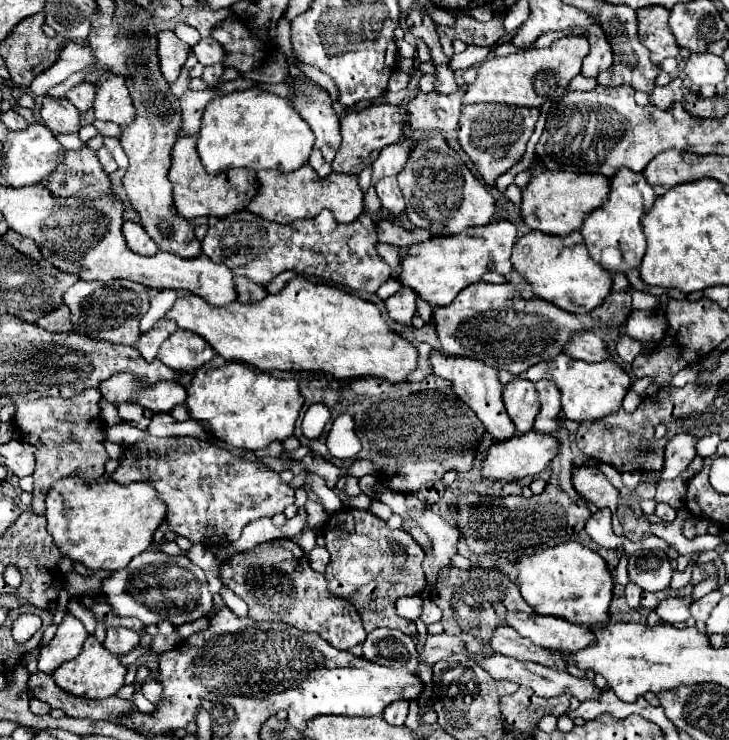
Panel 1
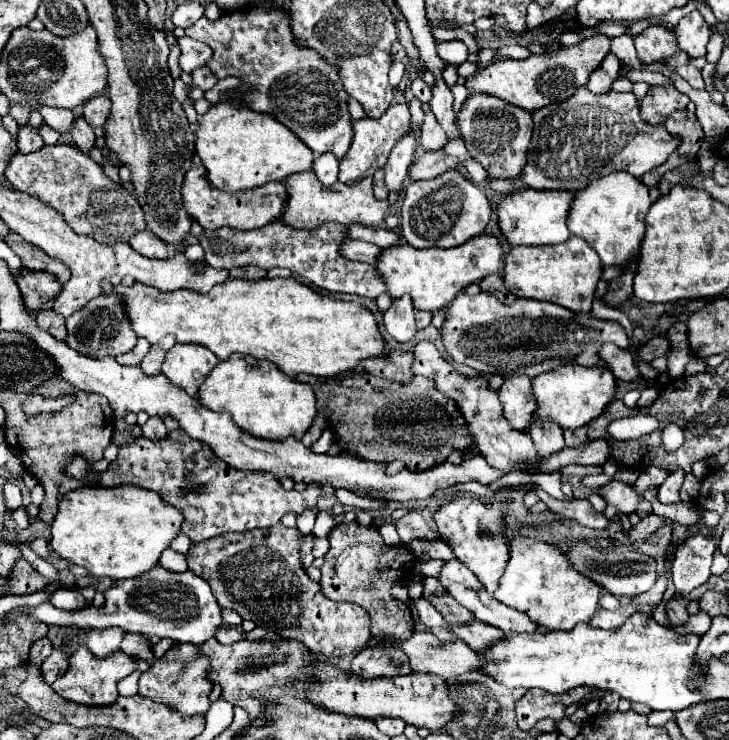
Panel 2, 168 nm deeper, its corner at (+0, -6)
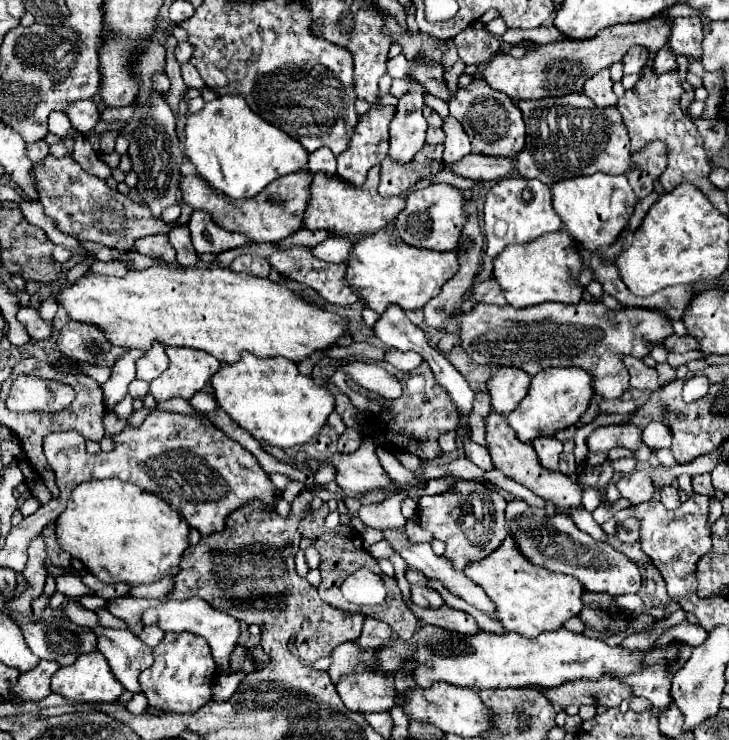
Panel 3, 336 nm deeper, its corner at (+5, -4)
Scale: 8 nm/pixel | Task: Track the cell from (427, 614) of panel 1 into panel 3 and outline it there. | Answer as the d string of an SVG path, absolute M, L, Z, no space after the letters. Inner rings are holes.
M414 584L414 586L410 586L410 592L412 592L412 602L422 606L422 608L440 608L440 606L444 606L442 596L436 590L432 590L430 586Z

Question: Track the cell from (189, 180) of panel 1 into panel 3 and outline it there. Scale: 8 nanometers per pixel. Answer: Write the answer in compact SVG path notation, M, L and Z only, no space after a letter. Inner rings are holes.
M308 170L292 172L280 180L274 180L260 196L254 196L252 200L232 200L224 196L222 192L216 192L210 188L198 174L196 176L184 176L180 182L182 198L188 206L194 210L206 210L212 214L214 222L230 232L246 234L254 242L280 242L294 232L302 228L304 220L304 208L308 206L308 184L312 182L312 174Z

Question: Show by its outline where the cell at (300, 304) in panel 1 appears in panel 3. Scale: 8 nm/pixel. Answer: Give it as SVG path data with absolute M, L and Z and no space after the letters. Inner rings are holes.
M152 266L146 270L130 270L126 276L104 276L104 274L86 274L78 278L68 290L62 290L56 296L56 302L68 312L70 320L92 324L108 336L108 342L122 348L140 348L148 350L152 342L164 346L182 346L196 348L216 356L224 364L240 360L242 352L250 352L258 358L288 358L300 362L314 352L324 352L334 346L342 336L348 334L346 322L328 310L312 306L288 290L284 282L270 282L268 278L256 278L248 274L236 274L228 268L212 270L182 270L168 266Z

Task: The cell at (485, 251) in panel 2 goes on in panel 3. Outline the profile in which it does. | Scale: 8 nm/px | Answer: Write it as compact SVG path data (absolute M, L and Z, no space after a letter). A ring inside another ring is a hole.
M380 230L360 238L348 256L348 276L346 280L360 296L360 300L382 314L390 304L400 306L402 310L418 310L430 298L440 294L440 288L458 268L458 252L434 252L408 246L400 236Z

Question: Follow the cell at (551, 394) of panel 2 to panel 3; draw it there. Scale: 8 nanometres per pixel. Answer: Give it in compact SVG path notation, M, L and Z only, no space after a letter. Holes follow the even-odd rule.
M546 368L538 376L532 378L528 396L506 418L508 418L508 424L512 426L512 430L516 432L518 440L532 442L534 438L554 436L558 430L576 424L580 420L580 416L586 412L592 396L594 396L592 376L586 370L580 370L580 368Z

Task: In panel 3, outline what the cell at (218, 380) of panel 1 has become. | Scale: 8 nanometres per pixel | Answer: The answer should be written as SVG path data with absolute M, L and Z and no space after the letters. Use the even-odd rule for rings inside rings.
M244 352L240 362L224 364L212 376L212 390L218 406L226 410L234 422L256 440L270 442L284 450L310 442L310 438L326 426L334 410L334 396L310 376L302 376L296 362L286 358L256 358Z

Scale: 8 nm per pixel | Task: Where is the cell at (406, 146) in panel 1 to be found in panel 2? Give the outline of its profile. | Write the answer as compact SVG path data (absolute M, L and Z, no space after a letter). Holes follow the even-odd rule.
M423 152L419 158L413 160L413 166L409 166L409 178L421 180L421 178L435 178L437 174L443 174L449 168L457 168L459 160L455 156L439 152Z

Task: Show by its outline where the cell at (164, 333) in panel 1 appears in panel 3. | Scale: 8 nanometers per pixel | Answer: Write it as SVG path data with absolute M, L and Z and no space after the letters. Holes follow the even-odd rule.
M154 342L152 348L136 362L136 368L138 368L136 372L138 380L150 382L158 378L168 368L168 356L164 352L164 346L160 342Z

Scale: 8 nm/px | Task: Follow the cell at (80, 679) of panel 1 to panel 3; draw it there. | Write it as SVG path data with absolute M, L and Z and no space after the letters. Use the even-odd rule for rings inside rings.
M92 650L52 676L52 692L82 702L116 702L124 688L114 680L104 656Z

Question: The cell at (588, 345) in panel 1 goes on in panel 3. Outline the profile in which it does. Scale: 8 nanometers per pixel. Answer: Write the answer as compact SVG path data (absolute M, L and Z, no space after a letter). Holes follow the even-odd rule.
M624 356L622 360L624 360L624 364L626 364L628 372L630 372L630 386L632 386L632 388L652 390L652 392L660 388L656 368L650 368L650 366L646 366L642 360L632 358L632 356Z

